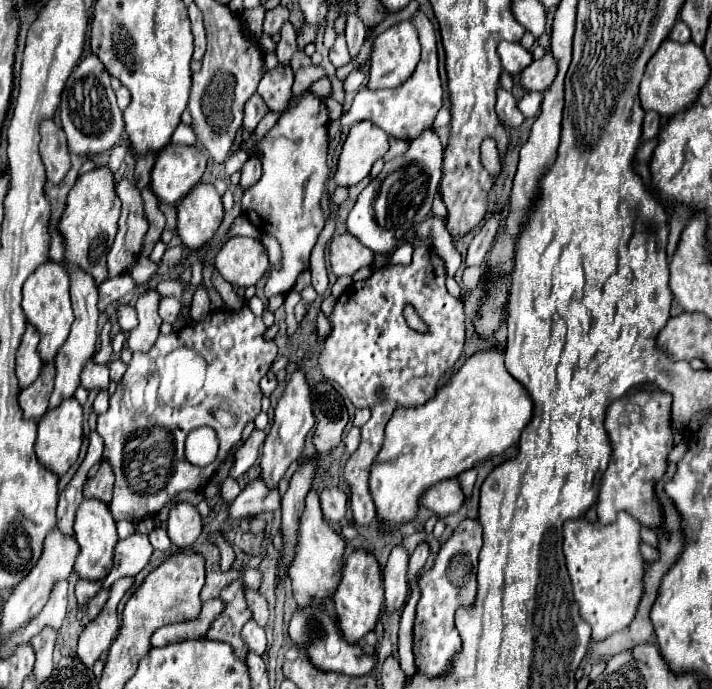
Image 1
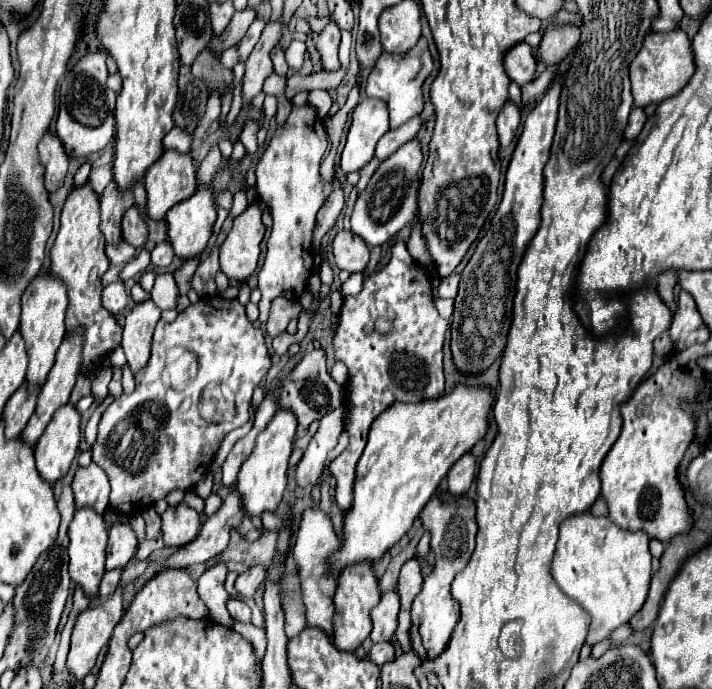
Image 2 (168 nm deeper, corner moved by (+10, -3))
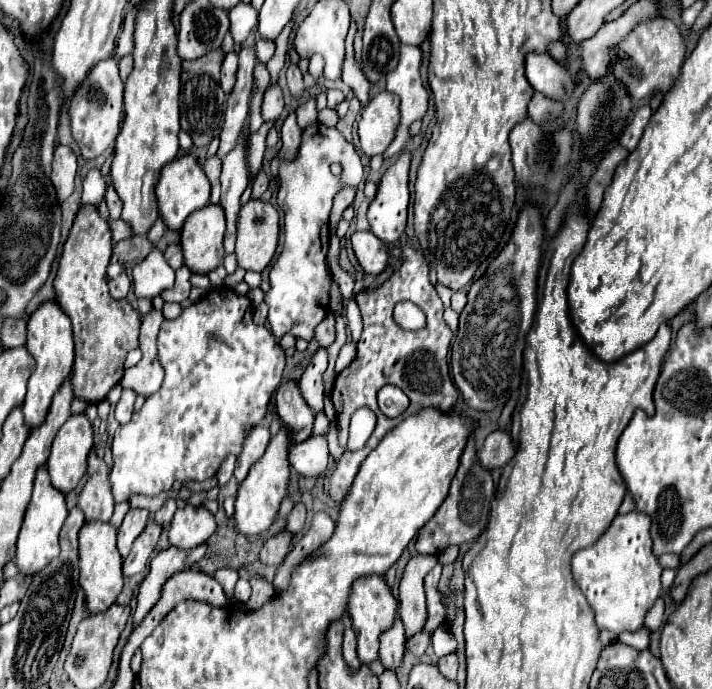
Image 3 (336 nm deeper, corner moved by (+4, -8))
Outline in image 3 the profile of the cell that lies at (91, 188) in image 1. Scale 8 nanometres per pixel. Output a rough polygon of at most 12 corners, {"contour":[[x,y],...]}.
{"contour":[[81,207],[55,303],[75,335],[73,395],[101,403],[139,345],[141,315],[109,295],[111,229]]}

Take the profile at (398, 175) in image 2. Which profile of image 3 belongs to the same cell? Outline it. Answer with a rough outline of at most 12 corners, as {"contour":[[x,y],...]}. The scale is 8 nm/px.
{"contour":[[409,153],[385,171],[367,219],[393,243],[407,225]]}

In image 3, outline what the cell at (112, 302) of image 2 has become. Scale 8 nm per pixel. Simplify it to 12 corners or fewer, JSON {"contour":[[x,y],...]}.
{"contour":[[123,273],[109,279],[115,299],[127,297],[131,289],[129,275]]}

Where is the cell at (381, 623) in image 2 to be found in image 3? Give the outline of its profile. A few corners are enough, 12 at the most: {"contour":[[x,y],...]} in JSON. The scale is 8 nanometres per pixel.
{"contour":[[401,619],[381,635],[379,659],[395,671],[405,655]]}

